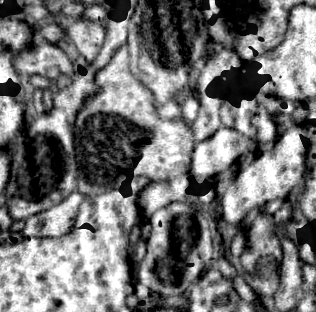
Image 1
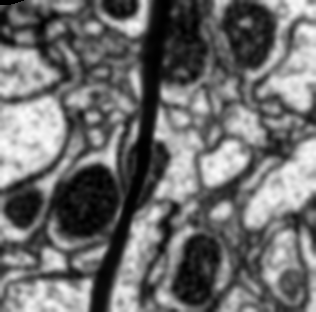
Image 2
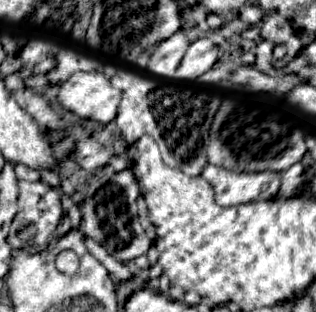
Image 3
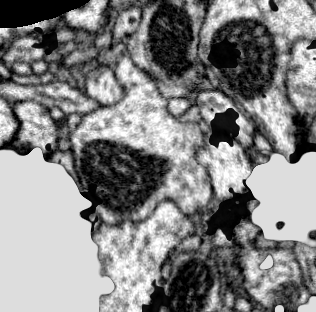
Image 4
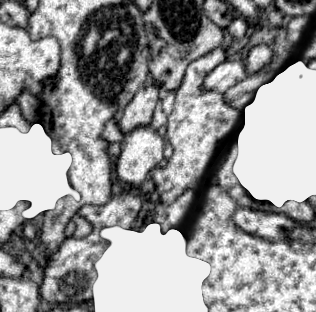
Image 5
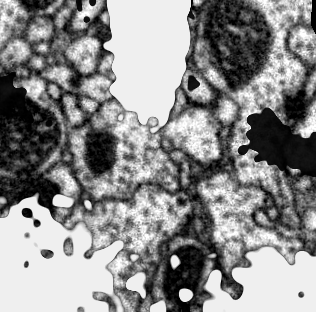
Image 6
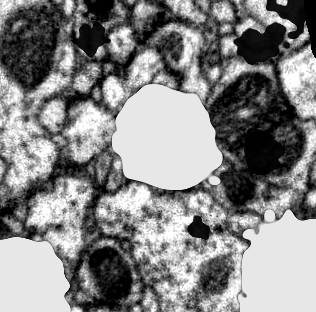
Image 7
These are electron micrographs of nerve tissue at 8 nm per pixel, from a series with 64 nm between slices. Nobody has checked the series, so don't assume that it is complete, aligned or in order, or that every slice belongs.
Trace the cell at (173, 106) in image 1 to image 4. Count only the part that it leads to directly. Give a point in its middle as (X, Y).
(180, 106)

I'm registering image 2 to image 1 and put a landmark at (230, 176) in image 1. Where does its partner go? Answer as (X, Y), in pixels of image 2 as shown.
(242, 191)

